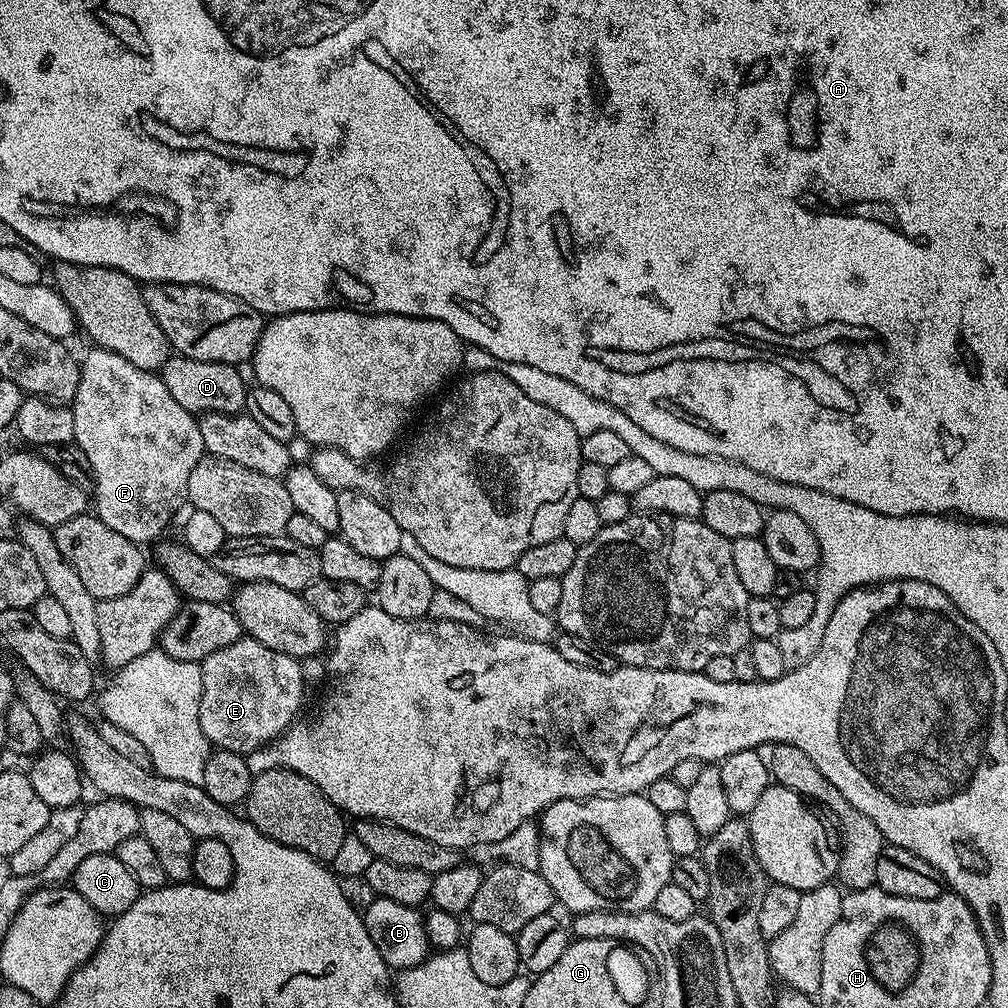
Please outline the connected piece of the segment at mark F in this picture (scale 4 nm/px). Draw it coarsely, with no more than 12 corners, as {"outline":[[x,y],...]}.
{"outline":[[80,365],[74,444],[94,512],[141,546],[206,455],[157,373]]}

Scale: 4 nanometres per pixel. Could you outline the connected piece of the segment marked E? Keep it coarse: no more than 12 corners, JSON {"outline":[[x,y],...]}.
{"outline":[[241,638],[199,661],[202,734],[248,755],[297,719],[295,656]]}

